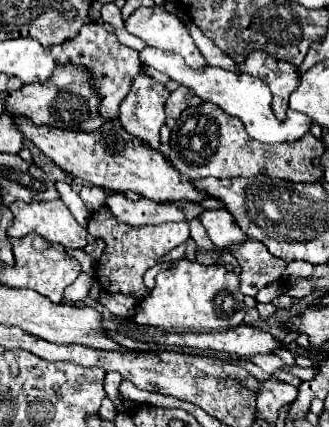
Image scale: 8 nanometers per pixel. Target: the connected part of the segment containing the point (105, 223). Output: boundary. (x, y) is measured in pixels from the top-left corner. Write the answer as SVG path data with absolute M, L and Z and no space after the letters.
M101 206L93 216L89 218L87 226L89 234L97 234L105 240L105 254L97 262L97 280L105 292L121 292L131 294L135 298L143 298L147 294L147 288L143 284L143 274L157 264L161 256L165 256L169 250L177 248L189 238L189 224L187 222L165 222L157 226L129 226L119 222L107 206Z

